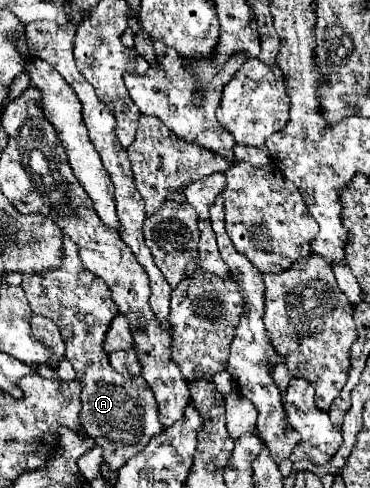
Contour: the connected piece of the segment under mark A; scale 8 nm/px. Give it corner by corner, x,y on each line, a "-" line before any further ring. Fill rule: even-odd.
64,236
62,250
64,260
58,268
24,274
22,288
32,312
50,318
60,328
66,344
66,358
74,366
76,376
82,378
82,426
86,426
86,432
104,450
104,460
110,462
110,470
118,470
128,458
138,454
138,450
144,450
142,442
150,442
152,436
162,432
162,424
158,420
154,394
150,394
146,380
132,378
126,382
126,378
118,376
110,366
108,354
102,350
102,338
118,314
110,298
110,288
102,278
90,274
82,266
78,246
74,246
68,236

